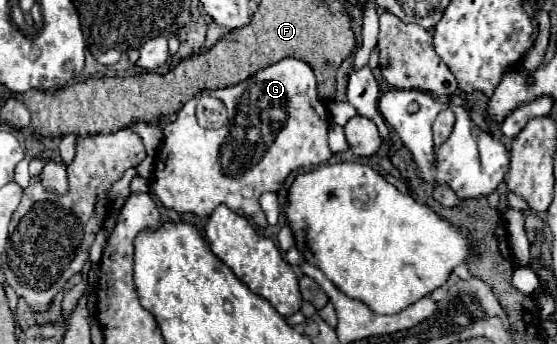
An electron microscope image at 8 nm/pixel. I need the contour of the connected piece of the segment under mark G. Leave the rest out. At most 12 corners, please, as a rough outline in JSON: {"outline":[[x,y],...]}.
{"outline":[[283,58],[163,128],[151,190],[179,214],[259,198],[327,162],[313,68]]}

